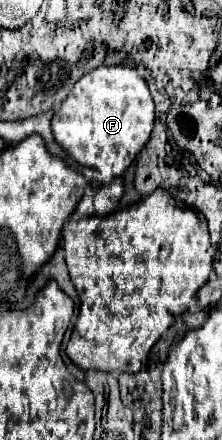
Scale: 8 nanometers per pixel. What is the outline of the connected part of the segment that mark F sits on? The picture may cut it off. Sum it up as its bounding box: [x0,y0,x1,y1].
[52,66,154,176]

